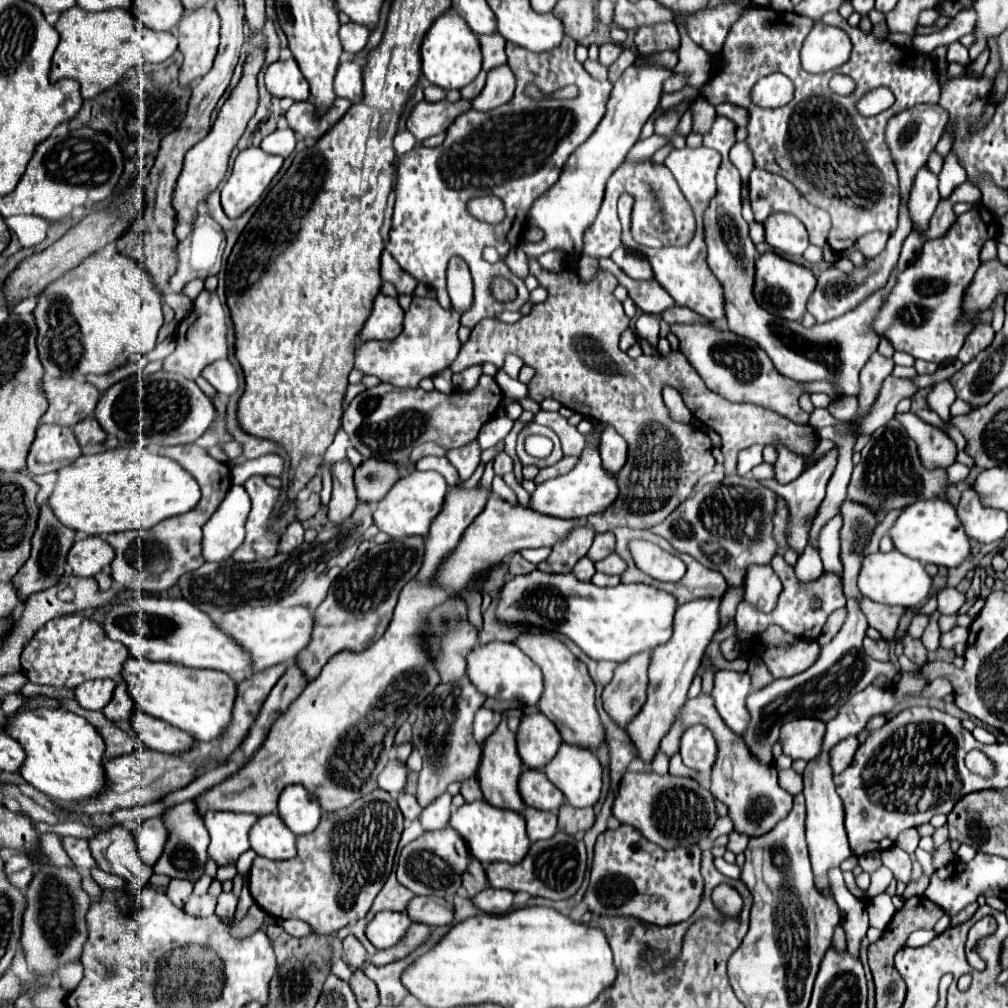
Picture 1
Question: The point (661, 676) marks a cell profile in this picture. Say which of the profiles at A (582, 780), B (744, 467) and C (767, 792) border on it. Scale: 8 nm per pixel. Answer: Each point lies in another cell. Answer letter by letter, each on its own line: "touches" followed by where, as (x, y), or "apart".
A: apart
B: apart
C: touches (673, 724)

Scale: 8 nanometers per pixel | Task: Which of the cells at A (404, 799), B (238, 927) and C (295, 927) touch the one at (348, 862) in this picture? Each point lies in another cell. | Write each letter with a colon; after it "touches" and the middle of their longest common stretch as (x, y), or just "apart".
A: touches (398, 806)
B: touches (262, 908)
C: touches (298, 918)

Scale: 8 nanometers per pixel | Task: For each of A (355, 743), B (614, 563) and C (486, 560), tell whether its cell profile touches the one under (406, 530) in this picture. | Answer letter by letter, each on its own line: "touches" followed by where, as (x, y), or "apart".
A: touches (438, 512)
B: apart
C: apart

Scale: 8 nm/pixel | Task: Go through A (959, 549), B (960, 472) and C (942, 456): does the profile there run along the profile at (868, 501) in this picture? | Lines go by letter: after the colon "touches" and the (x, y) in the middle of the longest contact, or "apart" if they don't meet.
A: touches (924, 499)
B: touches (947, 476)
C: touches (916, 446)

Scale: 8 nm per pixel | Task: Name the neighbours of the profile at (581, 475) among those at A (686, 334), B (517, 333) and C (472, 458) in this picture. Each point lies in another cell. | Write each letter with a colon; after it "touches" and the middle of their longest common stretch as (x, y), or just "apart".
A: apart
B: touches (608, 507)
C: apart

